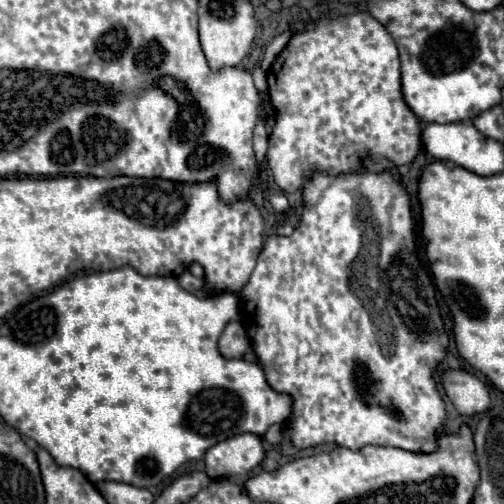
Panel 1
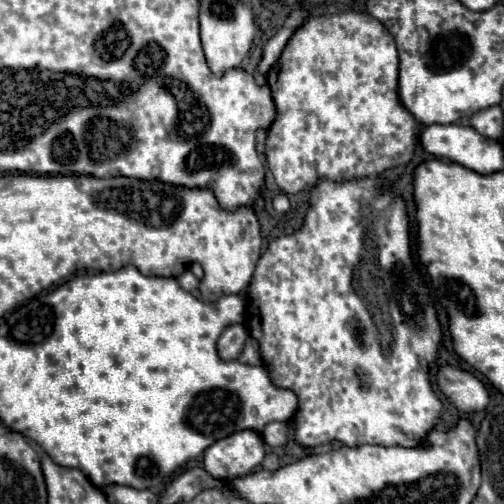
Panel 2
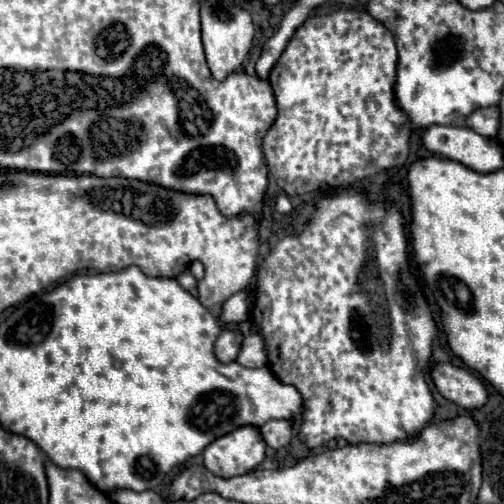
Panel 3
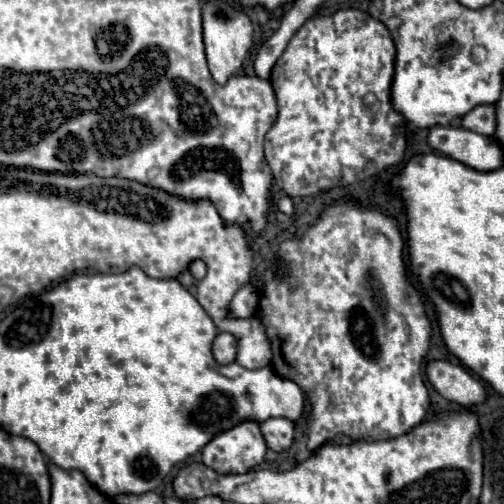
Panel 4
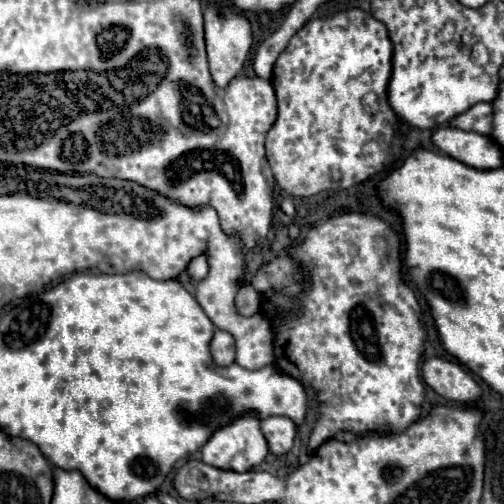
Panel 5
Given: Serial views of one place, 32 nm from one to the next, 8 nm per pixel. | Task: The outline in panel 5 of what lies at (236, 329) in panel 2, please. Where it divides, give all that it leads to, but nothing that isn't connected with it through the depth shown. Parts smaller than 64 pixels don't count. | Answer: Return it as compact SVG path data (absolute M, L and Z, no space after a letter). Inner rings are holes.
M216 330L212 336L212 342L210 342L210 352L212 352L212 360L216 366L230 366L234 362L234 354L236 354L234 336L230 332Z

